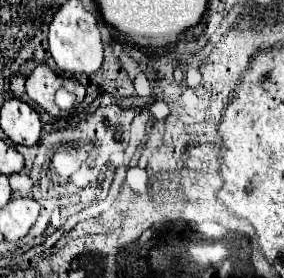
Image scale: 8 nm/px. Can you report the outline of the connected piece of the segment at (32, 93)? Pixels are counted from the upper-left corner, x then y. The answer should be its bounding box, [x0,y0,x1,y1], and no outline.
[26,65,84,117]

